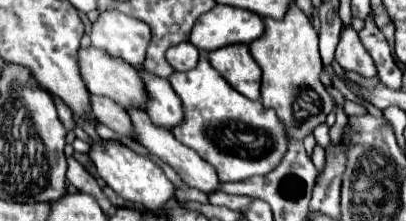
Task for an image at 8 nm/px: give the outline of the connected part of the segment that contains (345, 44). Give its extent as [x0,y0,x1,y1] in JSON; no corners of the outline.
[335,27,377,79]

